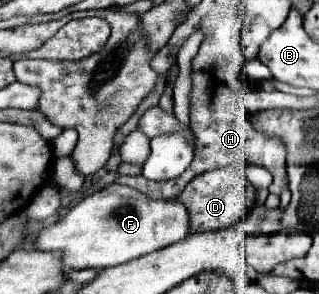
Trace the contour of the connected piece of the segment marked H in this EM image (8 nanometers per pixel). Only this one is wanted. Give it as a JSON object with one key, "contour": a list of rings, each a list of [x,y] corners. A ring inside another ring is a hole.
{"contour":[[[212,70],[206,72],[192,72],[192,92],[190,92],[190,126],[196,136],[196,148],[194,148],[194,162],[174,180],[164,180],[164,182],[150,182],[144,176],[120,176],[116,182],[122,185],[132,186],[136,190],[142,190],[150,198],[170,198],[174,200],[184,186],[198,174],[214,168],[222,168],[228,164],[260,164],[264,166],[272,176],[274,176],[274,186],[270,186],[270,192],[280,194],[282,182],[286,178],[286,148],[280,138],[276,136],[266,136],[258,132],[252,124],[252,110],[224,110],[224,104],[214,102],[220,94],[224,94],[226,88],[216,80]],[[248,152],[258,152],[258,154],[248,154]]]}

